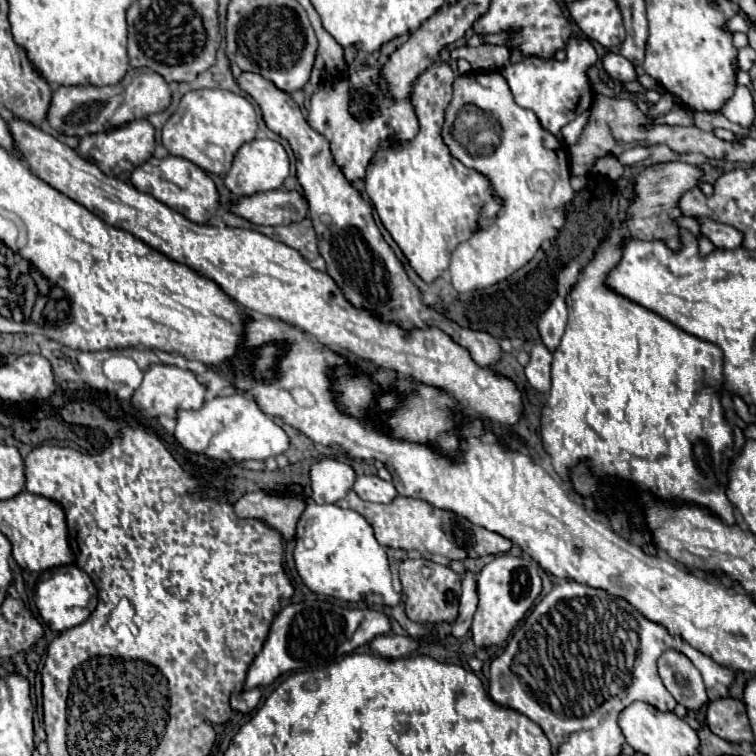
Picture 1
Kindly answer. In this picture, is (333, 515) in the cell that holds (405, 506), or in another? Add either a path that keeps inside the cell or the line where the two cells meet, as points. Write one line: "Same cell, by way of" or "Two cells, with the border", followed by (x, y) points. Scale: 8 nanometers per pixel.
Two cells, with the border (337, 504), (343, 508), (353, 509), (360, 513), (362, 517), (365, 517), (366, 521), (374, 528), (378, 543), (386, 548)

